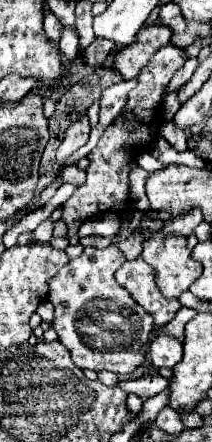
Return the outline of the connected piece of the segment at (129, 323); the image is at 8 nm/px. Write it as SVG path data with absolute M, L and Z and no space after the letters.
M115 244L103 250L85 248L79 258L69 260L57 276L51 278L49 300L55 306L53 330L81 370L111 370L129 376L145 362L153 320L139 308L131 294L117 284L115 272L123 262L125 254Z

